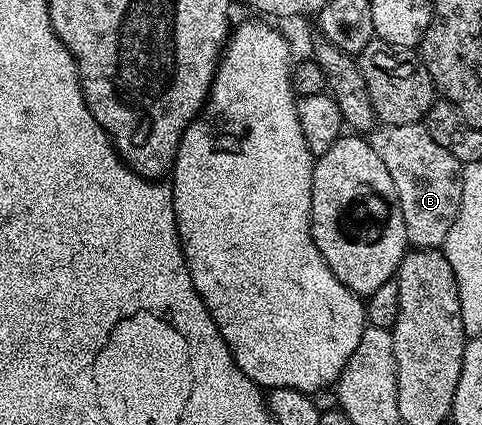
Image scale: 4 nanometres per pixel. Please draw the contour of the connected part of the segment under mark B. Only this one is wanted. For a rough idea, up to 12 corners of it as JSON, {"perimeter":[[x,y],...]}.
{"perimeter":[[423,124],[382,144],[409,246],[443,246],[462,166]]}

